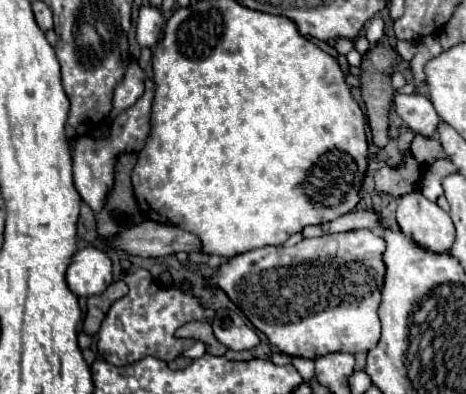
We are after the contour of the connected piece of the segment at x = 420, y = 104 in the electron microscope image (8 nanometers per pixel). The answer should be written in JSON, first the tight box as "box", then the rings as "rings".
{"box":[395,93,439,137],"rings":[[[395,93],[395,111],[413,133],[419,133],[423,137],[435,135],[439,115],[429,97]]]}

